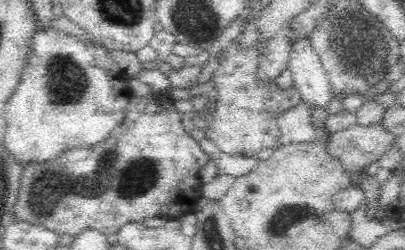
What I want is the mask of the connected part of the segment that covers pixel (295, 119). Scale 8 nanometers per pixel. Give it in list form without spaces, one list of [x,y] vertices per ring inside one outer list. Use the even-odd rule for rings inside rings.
[[[303,102],[283,111],[277,123],[279,130],[277,143],[281,146],[318,139],[312,124],[311,108]]]

